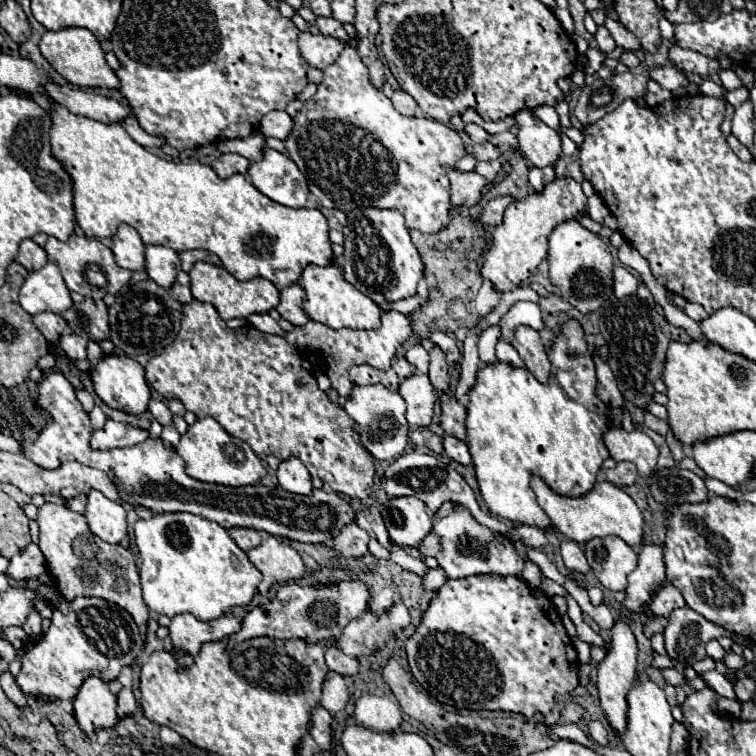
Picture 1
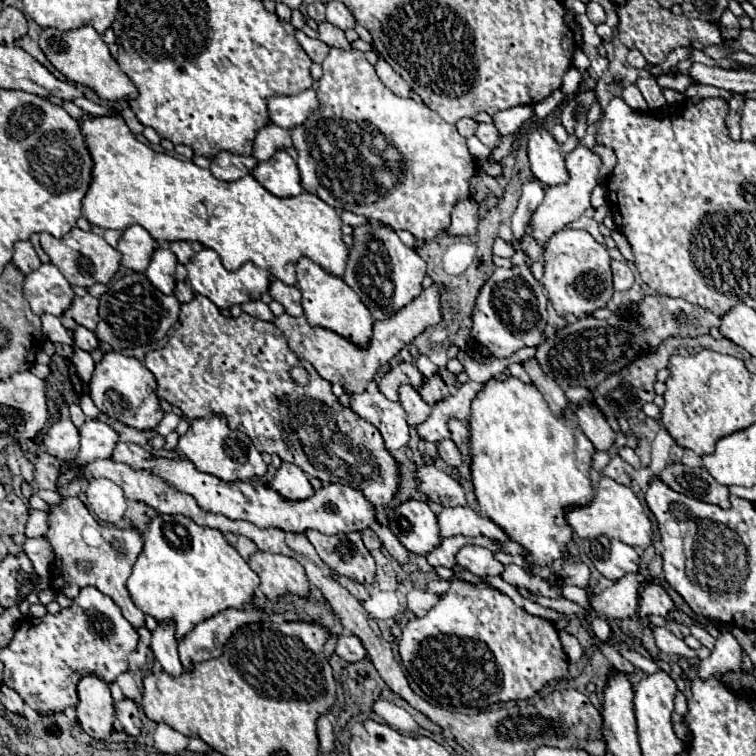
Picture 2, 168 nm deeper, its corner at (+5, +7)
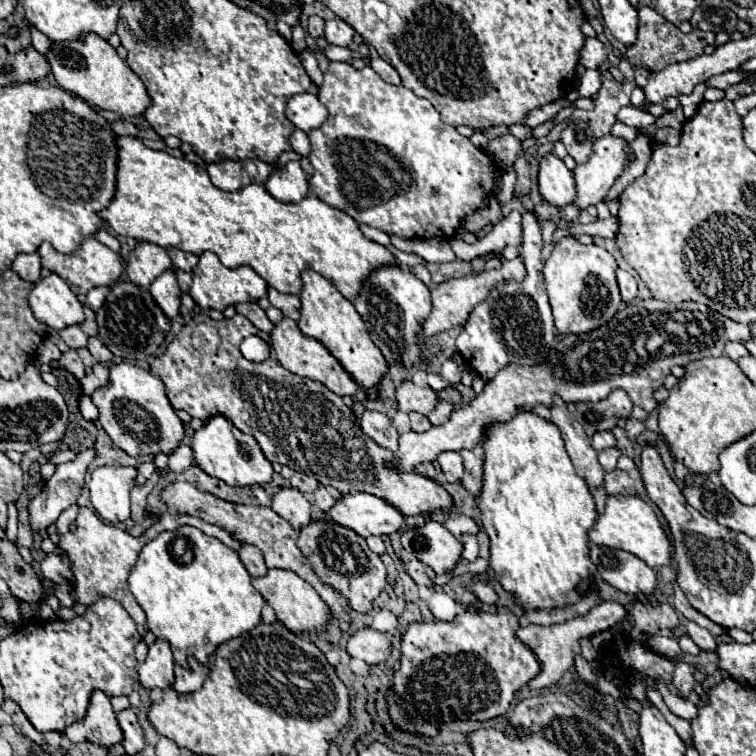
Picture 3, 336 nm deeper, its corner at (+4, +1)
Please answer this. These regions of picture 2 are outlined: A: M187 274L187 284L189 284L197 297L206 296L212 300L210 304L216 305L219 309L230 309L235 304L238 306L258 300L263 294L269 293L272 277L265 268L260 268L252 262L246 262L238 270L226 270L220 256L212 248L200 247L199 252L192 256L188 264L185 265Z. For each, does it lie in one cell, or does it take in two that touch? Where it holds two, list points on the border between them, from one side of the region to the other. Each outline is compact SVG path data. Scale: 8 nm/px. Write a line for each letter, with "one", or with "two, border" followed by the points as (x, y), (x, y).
A: one

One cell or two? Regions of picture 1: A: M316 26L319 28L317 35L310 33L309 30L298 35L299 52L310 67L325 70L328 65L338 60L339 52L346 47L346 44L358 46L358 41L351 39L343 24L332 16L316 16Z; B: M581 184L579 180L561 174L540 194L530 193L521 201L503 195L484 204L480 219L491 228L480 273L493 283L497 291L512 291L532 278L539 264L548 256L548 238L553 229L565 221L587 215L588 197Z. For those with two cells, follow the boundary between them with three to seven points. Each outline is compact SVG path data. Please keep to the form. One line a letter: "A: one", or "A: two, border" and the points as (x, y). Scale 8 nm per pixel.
A: two, border (319, 33), (333, 36), (346, 43)
B: two, border (514, 201), (506, 207), (501, 223), (491, 228)

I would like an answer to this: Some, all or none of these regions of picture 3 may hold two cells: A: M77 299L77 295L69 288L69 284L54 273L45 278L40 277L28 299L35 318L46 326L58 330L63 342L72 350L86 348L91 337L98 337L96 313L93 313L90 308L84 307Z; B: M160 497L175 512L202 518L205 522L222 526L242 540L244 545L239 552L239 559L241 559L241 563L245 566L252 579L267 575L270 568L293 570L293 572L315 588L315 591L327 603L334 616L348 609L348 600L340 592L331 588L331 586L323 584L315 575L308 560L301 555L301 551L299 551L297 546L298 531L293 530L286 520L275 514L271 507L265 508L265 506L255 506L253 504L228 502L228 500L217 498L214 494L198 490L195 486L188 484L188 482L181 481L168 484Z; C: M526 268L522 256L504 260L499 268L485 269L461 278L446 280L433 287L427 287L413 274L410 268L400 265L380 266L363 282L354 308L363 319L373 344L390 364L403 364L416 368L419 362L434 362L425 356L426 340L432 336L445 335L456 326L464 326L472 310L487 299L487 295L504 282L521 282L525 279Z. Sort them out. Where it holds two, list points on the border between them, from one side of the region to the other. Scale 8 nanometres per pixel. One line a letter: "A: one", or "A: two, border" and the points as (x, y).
A: two, border (84, 307), (83, 315), (85, 317), (81, 323), (67, 325), (59, 331)
B: two, border (244, 544), (253, 544), (262, 553), (264, 564), (268, 568)
C: two, border (431, 287), (429, 289), (431, 310), (419, 329), (419, 334), (425, 340)

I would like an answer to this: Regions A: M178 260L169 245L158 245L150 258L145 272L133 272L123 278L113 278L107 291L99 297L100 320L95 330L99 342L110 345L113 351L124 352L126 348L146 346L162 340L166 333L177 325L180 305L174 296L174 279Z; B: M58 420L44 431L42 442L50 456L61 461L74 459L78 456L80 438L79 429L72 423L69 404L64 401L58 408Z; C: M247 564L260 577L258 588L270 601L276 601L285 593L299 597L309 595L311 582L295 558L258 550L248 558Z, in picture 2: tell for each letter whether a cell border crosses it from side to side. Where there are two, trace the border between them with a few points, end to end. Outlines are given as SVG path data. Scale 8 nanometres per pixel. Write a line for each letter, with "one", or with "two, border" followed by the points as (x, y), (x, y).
A: two, border (143, 272), (145, 277), (159, 291), (163, 291), (166, 294), (172, 293)
B: one
C: one

